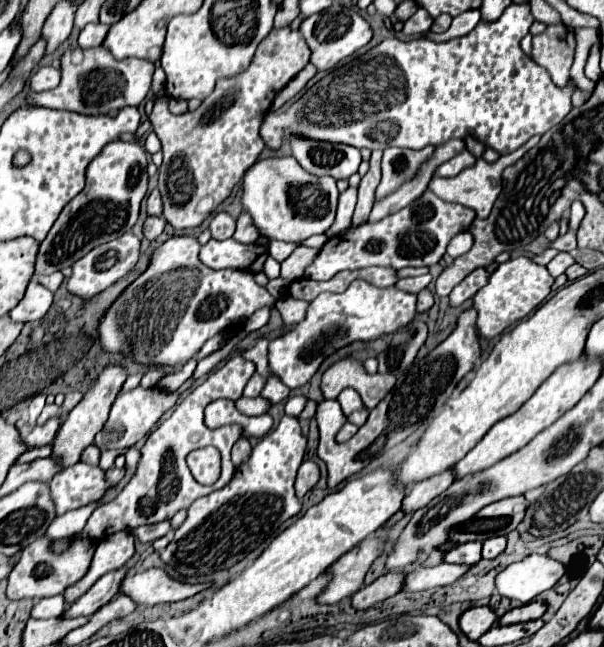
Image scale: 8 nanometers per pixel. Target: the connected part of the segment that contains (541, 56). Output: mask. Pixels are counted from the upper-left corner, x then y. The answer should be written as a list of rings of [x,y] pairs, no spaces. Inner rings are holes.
[[[549,26],[543,34],[533,38],[531,58],[543,66],[557,86],[565,86],[573,64],[575,36],[569,26]]]

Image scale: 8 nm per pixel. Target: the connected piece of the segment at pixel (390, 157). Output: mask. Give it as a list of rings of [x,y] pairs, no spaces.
[[[425,146],[421,150],[411,150],[411,148],[387,148],[383,152],[383,162],[381,162],[381,184],[377,186],[375,200],[383,200],[385,196],[393,194],[403,182],[411,180],[419,168],[433,156],[435,148]]]

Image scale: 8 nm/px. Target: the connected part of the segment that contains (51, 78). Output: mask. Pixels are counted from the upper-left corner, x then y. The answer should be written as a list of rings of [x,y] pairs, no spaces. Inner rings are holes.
[[[43,66],[43,68],[39,68],[39,70],[31,76],[31,80],[29,80],[33,92],[53,90],[53,88],[59,86],[59,82],[61,82],[61,72],[55,70],[53,66]]]

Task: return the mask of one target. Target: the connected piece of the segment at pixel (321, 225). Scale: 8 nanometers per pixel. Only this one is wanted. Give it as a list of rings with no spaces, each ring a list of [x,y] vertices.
[[[293,156],[259,158],[243,176],[243,210],[253,218],[259,234],[273,240],[299,244],[313,234],[325,232],[335,218],[337,208],[335,178],[313,176],[301,168]]]

